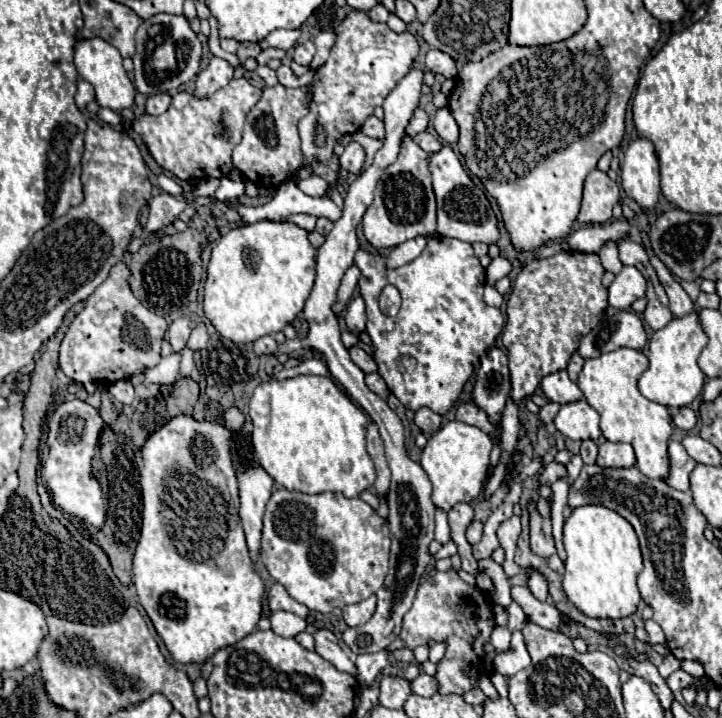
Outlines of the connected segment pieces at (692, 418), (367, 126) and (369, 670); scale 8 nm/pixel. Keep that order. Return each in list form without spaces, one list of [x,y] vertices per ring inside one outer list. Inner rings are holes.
[[[688,406],[680,408],[678,414],[674,416],[674,424],[676,424],[678,428],[682,428],[682,430],[692,430],[692,428],[696,426],[696,422],[698,422],[698,416],[696,416],[694,410],[688,408]]]
[[[376,116],[368,118],[360,130],[362,130],[366,136],[370,136],[370,138],[378,138],[378,140],[384,138],[384,122],[378,120]]]
[[[374,652],[374,654],[360,654],[356,658],[356,670],[358,670],[358,678],[360,678],[360,686],[362,688],[372,688],[378,674],[382,672],[382,668],[388,664],[386,660],[386,652]]]

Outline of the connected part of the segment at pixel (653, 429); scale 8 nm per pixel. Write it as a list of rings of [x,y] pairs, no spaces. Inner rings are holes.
[[[620,348],[600,358],[584,362],[584,368],[578,376],[578,388],[584,392],[586,402],[602,416],[600,428],[606,440],[628,442],[636,452],[636,468],[648,476],[666,480],[670,472],[668,458],[668,440],[672,434],[672,420],[668,408],[644,398],[638,390],[638,378],[648,370],[648,358],[640,350]]]

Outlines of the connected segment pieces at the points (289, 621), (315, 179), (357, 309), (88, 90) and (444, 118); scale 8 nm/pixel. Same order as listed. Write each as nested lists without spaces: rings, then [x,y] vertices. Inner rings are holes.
[[[272,612],[270,616],[272,622],[272,632],[282,636],[282,638],[294,638],[298,632],[306,630],[306,622],[304,618],[296,618],[294,614],[288,612]]]
[[[312,175],[310,178],[303,179],[298,183],[302,191],[312,197],[322,197],[326,194],[329,184],[327,181],[317,175]]]
[[[356,296],[348,302],[348,308],[346,308],[346,326],[350,328],[350,332],[354,334],[360,334],[366,330],[366,310],[364,310],[364,298],[362,296]]]
[[[80,80],[80,82],[78,82],[78,92],[76,92],[76,106],[78,106],[80,110],[84,110],[86,104],[92,102],[92,100],[94,100],[94,88],[92,88],[88,82]]]
[[[440,108],[438,114],[434,116],[434,130],[444,142],[448,144],[458,142],[458,124],[448,108]]]

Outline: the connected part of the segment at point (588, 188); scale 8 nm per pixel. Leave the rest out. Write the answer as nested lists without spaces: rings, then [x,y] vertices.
[[[592,170],[584,182],[584,198],[578,214],[580,224],[604,224],[612,218],[612,208],[620,200],[620,188],[606,172]]]

